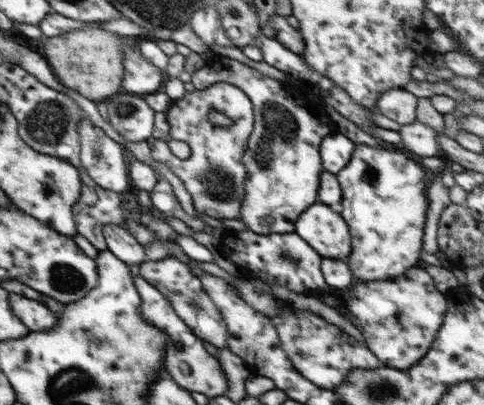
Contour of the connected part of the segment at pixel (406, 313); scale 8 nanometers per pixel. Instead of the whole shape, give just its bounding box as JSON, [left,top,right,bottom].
[345,265,447,370]

